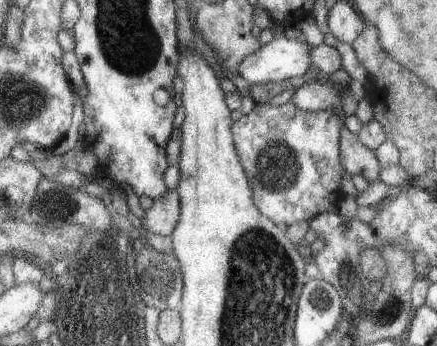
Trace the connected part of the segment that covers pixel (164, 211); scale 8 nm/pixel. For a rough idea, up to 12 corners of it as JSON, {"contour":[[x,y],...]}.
{"contour":[[166,190],[143,212],[141,227],[169,235],[178,222],[180,205]]}

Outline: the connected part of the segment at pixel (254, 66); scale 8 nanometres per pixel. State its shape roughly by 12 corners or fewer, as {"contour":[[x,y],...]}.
{"contour":[[273,36],[239,62],[249,86],[299,77],[311,66],[302,38]]}

